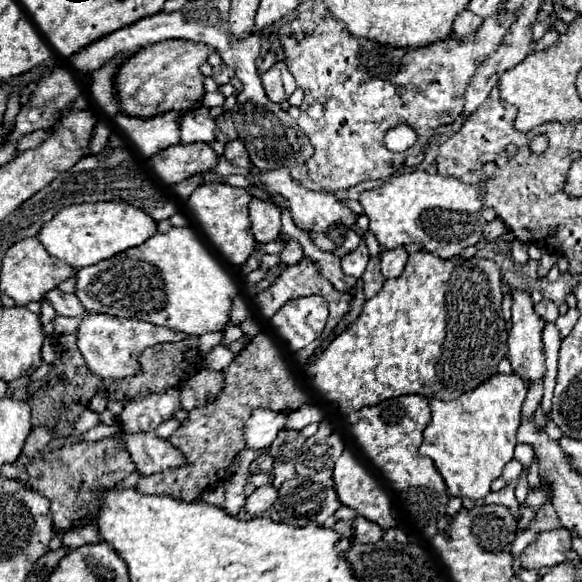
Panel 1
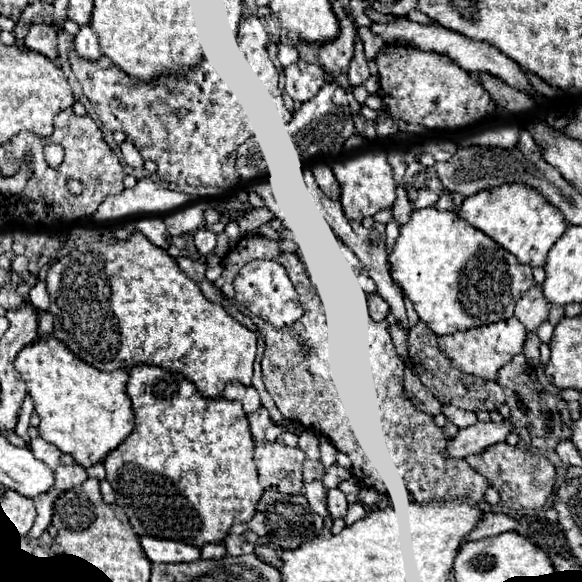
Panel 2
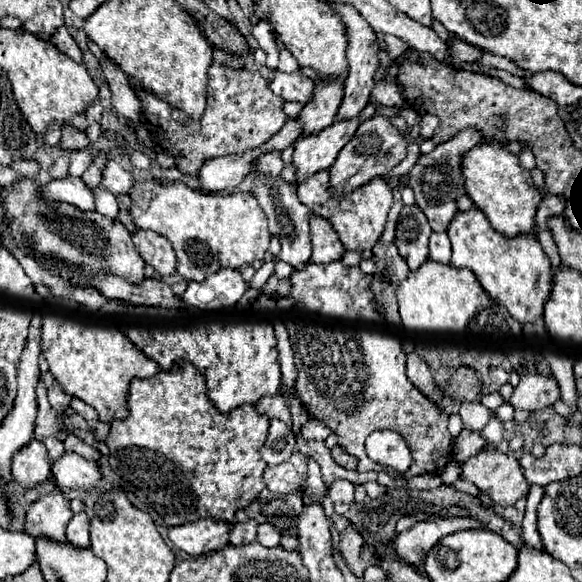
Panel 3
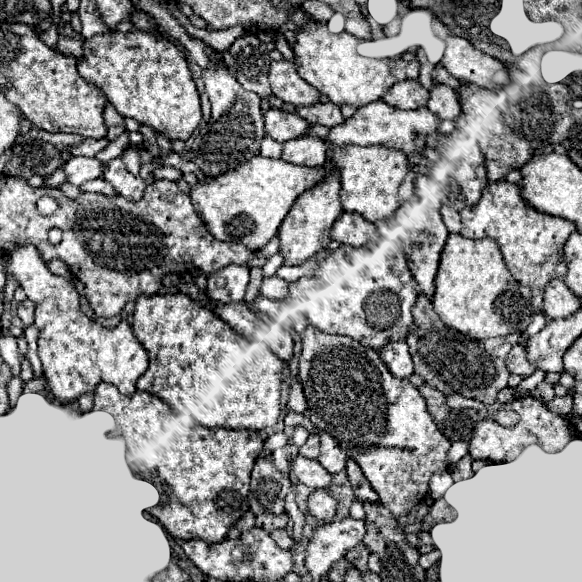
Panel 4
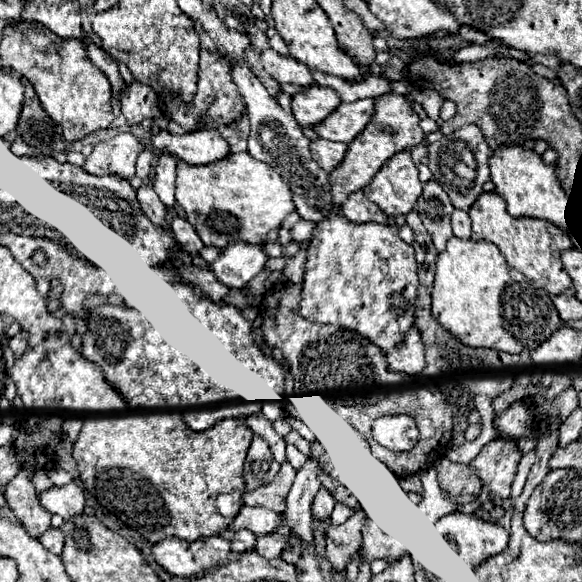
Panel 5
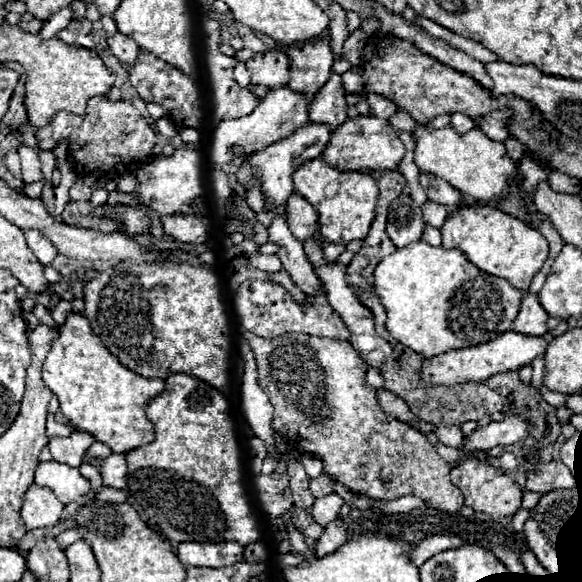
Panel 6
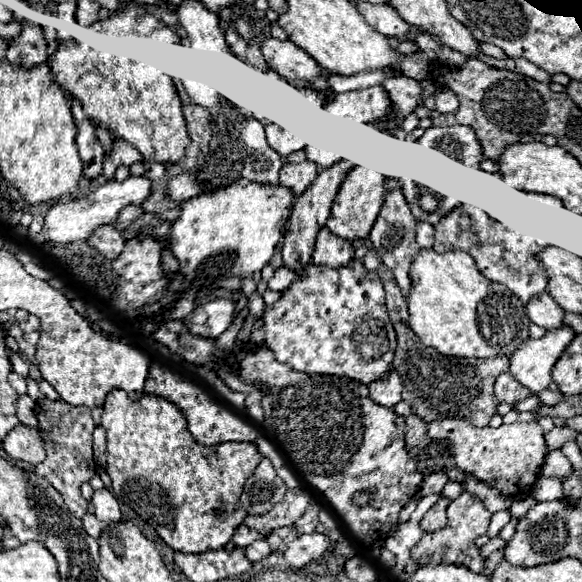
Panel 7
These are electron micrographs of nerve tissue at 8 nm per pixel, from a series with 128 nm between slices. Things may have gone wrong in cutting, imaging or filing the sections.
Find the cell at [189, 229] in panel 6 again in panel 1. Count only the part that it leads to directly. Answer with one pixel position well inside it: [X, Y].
[393, 263]

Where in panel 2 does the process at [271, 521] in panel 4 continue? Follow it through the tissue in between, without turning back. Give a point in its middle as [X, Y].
[280, 467]

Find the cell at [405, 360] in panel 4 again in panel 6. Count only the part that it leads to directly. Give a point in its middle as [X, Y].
[372, 348]

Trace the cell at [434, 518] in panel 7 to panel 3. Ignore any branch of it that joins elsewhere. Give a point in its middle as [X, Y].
[376, 520]

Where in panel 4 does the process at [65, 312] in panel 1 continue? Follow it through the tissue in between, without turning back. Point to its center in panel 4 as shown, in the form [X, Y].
[560, 302]

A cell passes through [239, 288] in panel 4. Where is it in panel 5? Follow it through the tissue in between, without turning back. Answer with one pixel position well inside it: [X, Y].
[237, 265]

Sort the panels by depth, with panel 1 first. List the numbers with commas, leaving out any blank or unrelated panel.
1, 2, 6, 3, 5, 7, 4

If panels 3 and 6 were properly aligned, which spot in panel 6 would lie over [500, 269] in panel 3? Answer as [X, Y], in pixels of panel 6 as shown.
[500, 249]

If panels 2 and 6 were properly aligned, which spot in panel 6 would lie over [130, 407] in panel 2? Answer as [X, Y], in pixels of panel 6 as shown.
[162, 416]

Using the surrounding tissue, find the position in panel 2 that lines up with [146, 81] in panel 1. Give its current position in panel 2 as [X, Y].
[434, 89]

